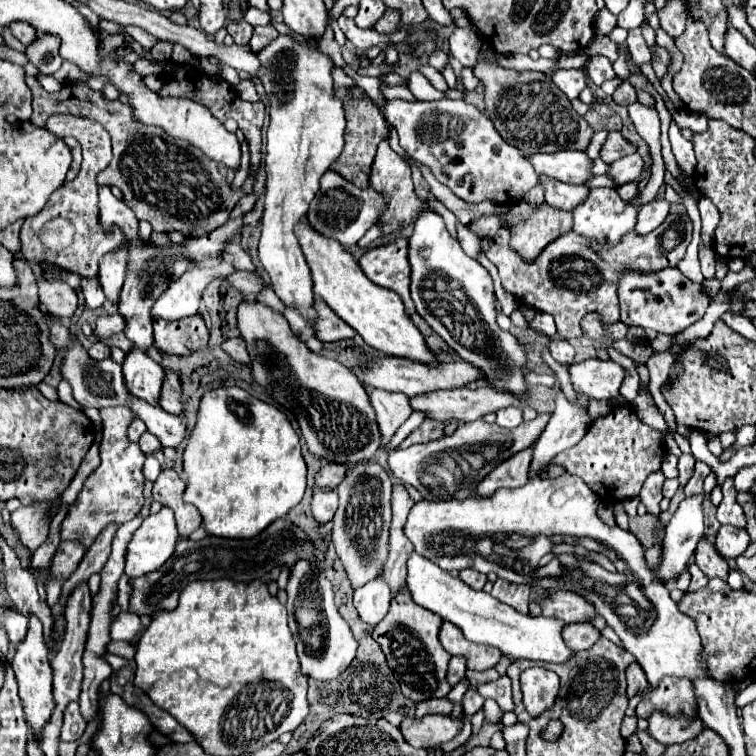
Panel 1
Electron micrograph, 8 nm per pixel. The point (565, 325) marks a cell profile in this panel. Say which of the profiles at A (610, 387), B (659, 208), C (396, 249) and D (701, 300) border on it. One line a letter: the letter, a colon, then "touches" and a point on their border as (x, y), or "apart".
A: apart
B: touches (651, 230)
C: apart
D: touches (636, 269)

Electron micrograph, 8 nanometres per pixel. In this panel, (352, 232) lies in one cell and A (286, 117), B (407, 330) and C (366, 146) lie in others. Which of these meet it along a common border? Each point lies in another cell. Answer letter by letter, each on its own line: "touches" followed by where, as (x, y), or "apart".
A: touches (317, 193)
B: touches (324, 233)
C: touches (348, 179)

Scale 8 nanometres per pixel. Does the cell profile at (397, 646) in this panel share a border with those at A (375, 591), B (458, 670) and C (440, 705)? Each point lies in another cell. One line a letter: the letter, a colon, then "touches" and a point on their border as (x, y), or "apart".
A: touches (386, 612)
B: touches (446, 672)
C: touches (430, 697)

